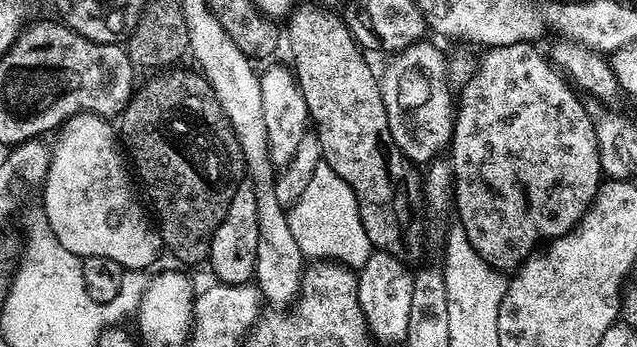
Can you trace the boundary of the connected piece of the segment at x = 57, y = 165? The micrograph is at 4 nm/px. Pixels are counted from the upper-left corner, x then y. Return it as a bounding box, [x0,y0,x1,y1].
[41,114,164,272]

